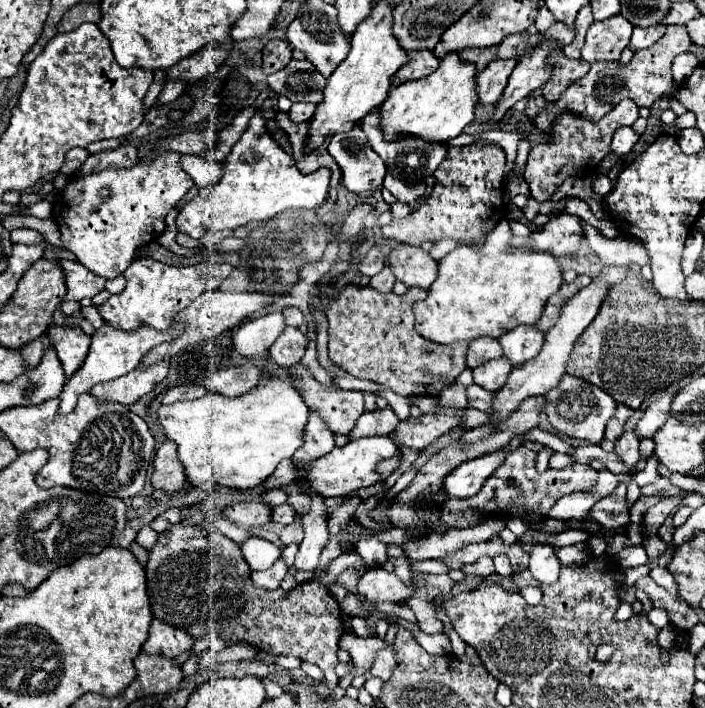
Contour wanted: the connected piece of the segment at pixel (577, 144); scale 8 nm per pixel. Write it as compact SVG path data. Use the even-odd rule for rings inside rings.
M630 99L622 100L600 122L582 120L574 114L562 114L554 124L552 134L548 134L550 144L538 144L528 154L524 180L530 186L532 198L538 202L546 202L566 178L586 178L586 173L593 173L598 162L608 154L613 134L621 125L620 121L623 121L624 126L631 126L638 117L639 107Z

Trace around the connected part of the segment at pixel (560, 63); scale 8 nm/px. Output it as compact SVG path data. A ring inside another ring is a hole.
M564 52L552 54L552 58L548 58L548 66L552 66L552 78L542 86L542 94L548 102L558 100L560 94L574 80L580 80L590 68L588 62L584 62L584 60L570 60L570 58L564 56Z

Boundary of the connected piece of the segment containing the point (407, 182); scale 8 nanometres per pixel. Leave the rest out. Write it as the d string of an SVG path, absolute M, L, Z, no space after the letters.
M372 110L372 114L368 114L362 122L360 128L366 132L368 144L372 146L372 150L384 160L388 174L384 178L384 188L390 190L390 194L402 202L402 204L412 204L416 200L420 200L426 192L426 178L434 174L434 170L446 160L446 152L448 146L446 144L432 144L432 142L422 142L420 138L400 138L396 142L386 142L384 134L378 126L380 122L380 114L378 110Z

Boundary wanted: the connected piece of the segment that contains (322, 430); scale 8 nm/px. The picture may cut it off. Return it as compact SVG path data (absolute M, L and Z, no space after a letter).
M314 410L308 412L308 422L304 430L304 444L294 454L294 460L306 460L306 458L320 458L328 454L334 448L334 434L328 430L320 414Z

